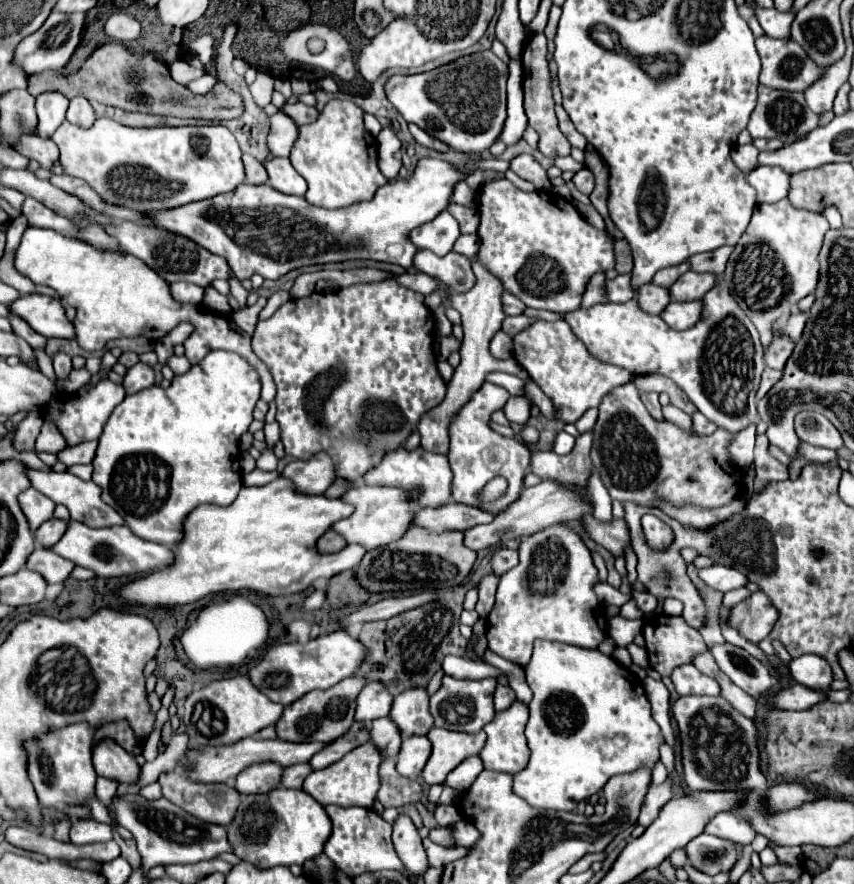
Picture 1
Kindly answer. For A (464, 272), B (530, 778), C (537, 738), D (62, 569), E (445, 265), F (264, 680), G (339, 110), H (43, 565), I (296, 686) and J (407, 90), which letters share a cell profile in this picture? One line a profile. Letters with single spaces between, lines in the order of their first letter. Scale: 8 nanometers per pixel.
A E
B C
D H
F I
G
J

